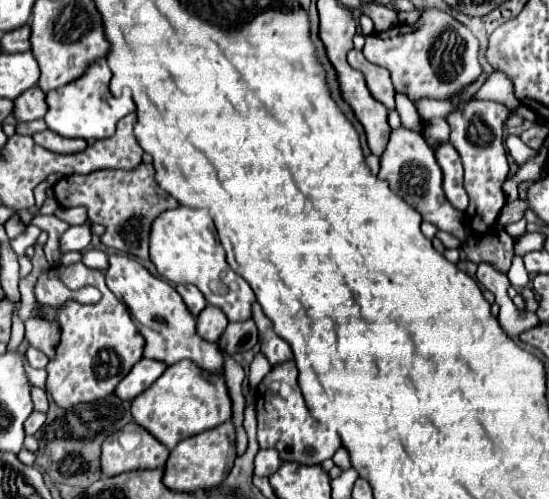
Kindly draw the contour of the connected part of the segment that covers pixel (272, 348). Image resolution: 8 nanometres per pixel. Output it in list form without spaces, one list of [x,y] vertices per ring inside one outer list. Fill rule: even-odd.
[[[259,303],[253,305],[253,319],[259,327],[259,343],[261,343],[261,353],[267,357],[267,361],[271,363],[271,367],[275,363],[285,363],[287,359],[293,359],[291,347],[287,341],[283,341],[281,337],[277,337],[273,333],[271,321],[263,315],[263,309],[259,307]]]

